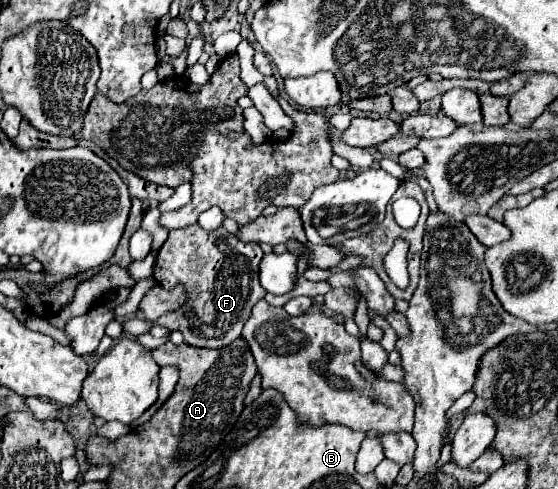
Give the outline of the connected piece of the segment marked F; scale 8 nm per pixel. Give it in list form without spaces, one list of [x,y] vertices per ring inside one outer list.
[[[194,223],[190,227],[170,231],[166,243],[158,251],[156,265],[154,265],[154,279],[166,291],[172,291],[174,287],[184,287],[186,301],[178,309],[160,315],[156,323],[170,331],[178,329],[184,335],[184,343],[192,347],[220,349],[220,347],[230,345],[236,337],[240,337],[242,327],[248,321],[252,307],[266,295],[266,289],[260,285],[260,277],[258,277],[262,257],[264,253],[258,243],[244,243],[232,233],[228,233],[224,227],[216,231],[204,231],[200,225]]]

